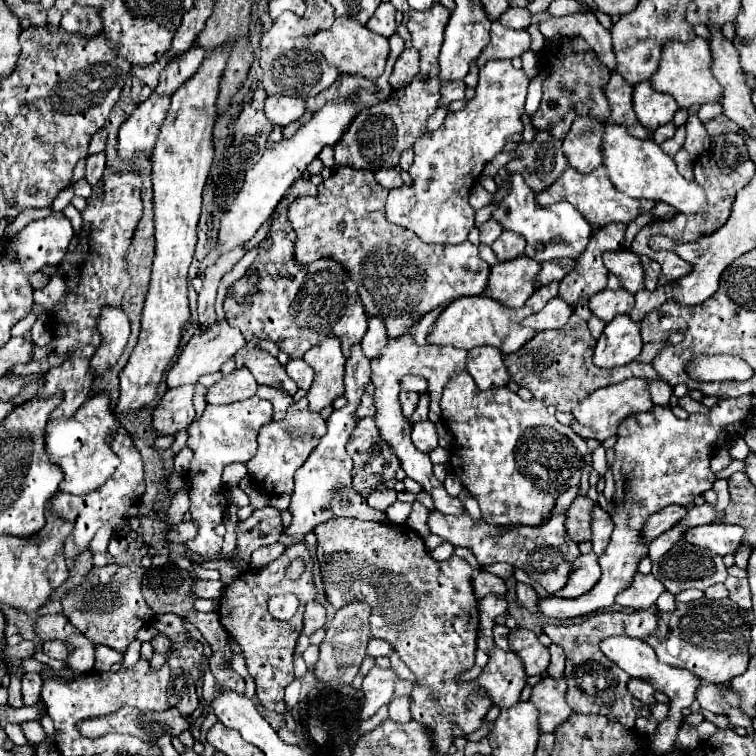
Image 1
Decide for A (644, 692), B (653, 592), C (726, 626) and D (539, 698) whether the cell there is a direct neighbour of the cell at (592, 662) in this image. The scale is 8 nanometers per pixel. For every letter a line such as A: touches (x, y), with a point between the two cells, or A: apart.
A: touches (634, 695)
B: touches (643, 609)
C: touches (656, 627)
D: touches (565, 694)

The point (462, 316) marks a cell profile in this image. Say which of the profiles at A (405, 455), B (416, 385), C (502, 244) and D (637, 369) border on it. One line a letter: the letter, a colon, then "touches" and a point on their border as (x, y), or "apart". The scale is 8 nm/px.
A: touches (447, 345)
B: apart
C: apart
D: touches (521, 346)

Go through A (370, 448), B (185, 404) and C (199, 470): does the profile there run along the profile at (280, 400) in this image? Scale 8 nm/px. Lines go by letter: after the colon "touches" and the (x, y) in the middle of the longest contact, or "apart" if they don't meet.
A: apart
B: apart
C: touches (270, 402)

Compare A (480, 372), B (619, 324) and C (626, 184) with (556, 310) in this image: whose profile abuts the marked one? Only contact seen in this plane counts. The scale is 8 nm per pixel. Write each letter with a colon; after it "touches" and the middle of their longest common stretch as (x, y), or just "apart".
A: apart
B: apart
C: apart

